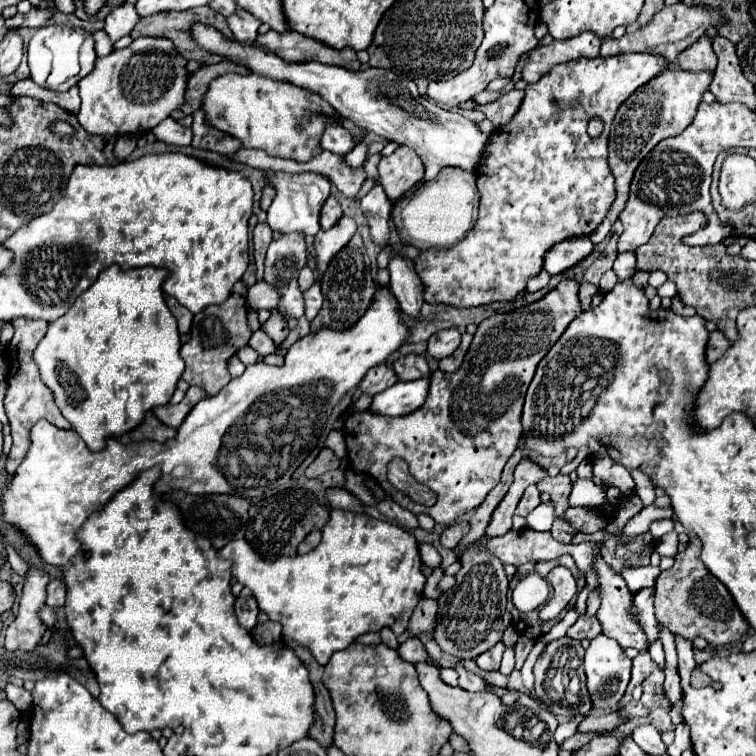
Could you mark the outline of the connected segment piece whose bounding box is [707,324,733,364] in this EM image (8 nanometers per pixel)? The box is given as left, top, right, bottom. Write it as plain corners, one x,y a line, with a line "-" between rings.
707,324
707,328
709,328
709,332
711,332
711,336
709,336
709,344
707,344
707,362
709,364
713,364
713,362
717,362
729,348
731,348
731,344
733,342
729,342
729,338
725,338
717,328
713,328
711,324

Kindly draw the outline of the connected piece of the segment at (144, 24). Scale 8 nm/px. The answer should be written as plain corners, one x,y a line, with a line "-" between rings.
209,6
181,10
181,12
175,12
175,10
171,10
171,12
157,12
153,16
141,18
137,22
137,26
131,30
131,36
133,38
139,38
139,36
165,36
165,38
171,38
175,42
177,50
187,60
199,60
203,64
221,62
223,60
221,56
197,48
197,44
193,44
191,38
187,36
187,28
195,20
205,22
205,24
213,24
213,26
217,26
217,30
225,32
225,36
227,36
227,20
225,20
225,16
213,12

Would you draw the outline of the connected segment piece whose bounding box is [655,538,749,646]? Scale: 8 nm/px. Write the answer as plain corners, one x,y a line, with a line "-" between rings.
693,538
689,542
685,552
679,552
675,556
675,564
669,570
659,574
659,578
655,582
655,616
673,634
681,634
687,640
705,638
711,646
735,644
735,642
739,642
749,632
749,622
745,620
745,616
741,616
741,610
737,610
737,604
735,604
733,596
729,594
729,590
725,588
725,584
721,580
717,580
705,568
705,564
701,562
701,542
697,538

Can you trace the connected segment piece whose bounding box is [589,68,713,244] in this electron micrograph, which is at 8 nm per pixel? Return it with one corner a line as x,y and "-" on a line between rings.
665,68
665,72
657,74
655,80
649,80
649,84
643,84
641,88
637,88
637,92
633,92
633,96
629,96
629,100
621,104
609,134
609,168
615,176
617,198
611,204
605,220
597,226
597,232
589,236
593,244
599,244
609,234
613,222
623,210
629,196
629,184
639,162
647,156
649,150
653,150
657,142
669,136
677,136
677,132
683,132
691,124
697,112
697,106
703,94
709,90
711,82
713,82
711,72
685,72
679,68

